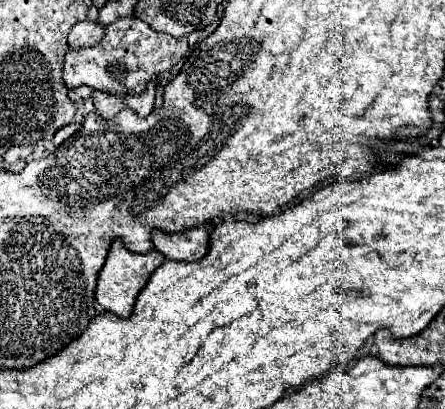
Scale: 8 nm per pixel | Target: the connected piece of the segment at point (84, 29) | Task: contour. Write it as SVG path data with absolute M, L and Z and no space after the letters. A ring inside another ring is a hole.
M81 21L69 31L69 49L81 49L81 45L95 45L103 37L103 27L95 21Z

